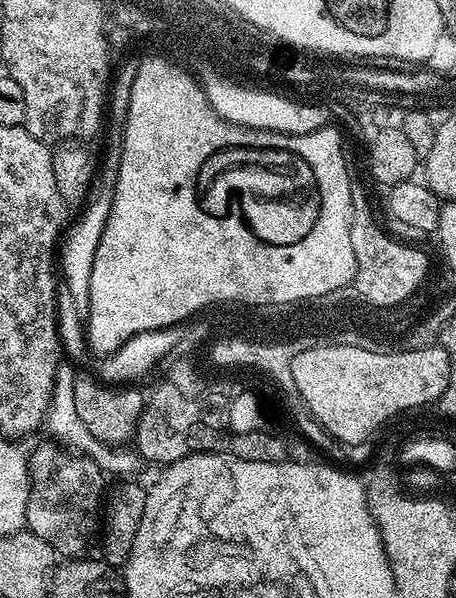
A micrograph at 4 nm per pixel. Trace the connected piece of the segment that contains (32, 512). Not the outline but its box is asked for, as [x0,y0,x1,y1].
[26,446,105,557]

